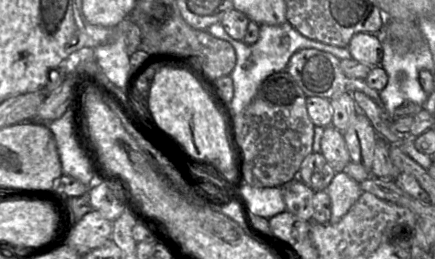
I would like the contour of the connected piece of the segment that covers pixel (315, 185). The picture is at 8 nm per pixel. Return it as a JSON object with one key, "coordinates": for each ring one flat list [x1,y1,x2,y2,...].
{"coordinates":[[320,153,309,154,302,162,297,178,314,192,324,191,331,183,335,171]]}

